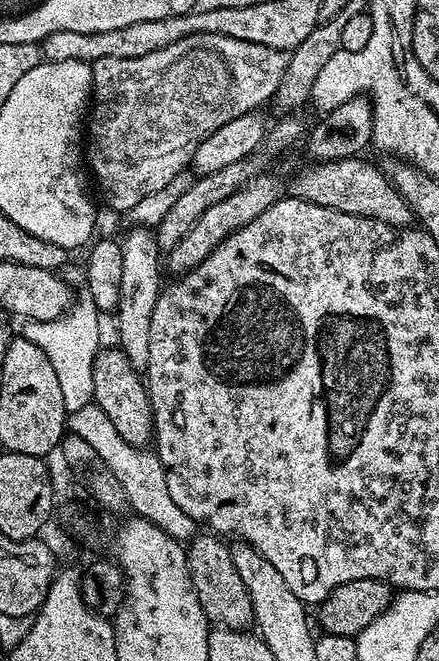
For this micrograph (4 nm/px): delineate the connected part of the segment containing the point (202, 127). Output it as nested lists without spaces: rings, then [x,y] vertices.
[[[194,32],[186,37],[171,42],[160,50],[153,50],[136,58],[98,58],[92,62],[92,98],[90,101],[90,119],[86,124],[86,168],[92,171],[104,200],[116,212],[131,213],[132,208],[140,199],[149,194],[155,194],[176,177],[179,172],[185,171],[192,161],[192,152],[200,143],[206,141],[210,134],[225,126],[226,122],[246,115],[247,112],[255,113],[263,109],[264,103],[271,101],[276,95],[276,90],[282,82],[282,74],[288,69],[288,52],[283,52],[270,46],[258,46],[254,42],[242,42],[238,38],[230,38],[222,34],[210,34],[209,32]]]

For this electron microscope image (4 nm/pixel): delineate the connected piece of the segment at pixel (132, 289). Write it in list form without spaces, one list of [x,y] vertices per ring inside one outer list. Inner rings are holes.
[[[132,226],[119,243],[122,254],[122,282],[114,311],[116,332],[120,335],[118,347],[130,360],[130,366],[144,370],[150,362],[150,318],[154,318],[154,306],[158,302],[162,287],[162,254],[156,245],[153,229],[148,226]]]

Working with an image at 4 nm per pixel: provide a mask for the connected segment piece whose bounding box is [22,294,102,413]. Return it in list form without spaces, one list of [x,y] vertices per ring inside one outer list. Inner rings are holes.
[[[89,295],[81,296],[82,298],[77,297],[72,307],[66,311],[72,316],[72,320],[80,320],[80,324],[76,324],[80,332],[48,332],[48,326],[44,321],[27,321],[22,328],[23,336],[38,346],[49,359],[50,366],[53,367],[61,385],[63,406],[67,413],[72,413],[93,401],[93,364],[102,342],[101,313]],[[40,328],[44,328],[44,332],[40,332]]]

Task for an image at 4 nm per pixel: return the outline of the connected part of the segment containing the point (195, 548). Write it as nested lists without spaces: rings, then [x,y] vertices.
[[[203,532],[197,533],[192,540],[190,540],[187,543],[186,546],[186,554],[187,554],[187,569],[190,570],[190,582],[191,585],[194,586],[194,592],[196,593],[198,597],[198,604],[201,606],[203,612],[206,614],[209,623],[212,623],[216,626],[223,626],[225,628],[232,628],[232,629],[238,629],[238,630],[244,630],[247,629],[251,622],[253,621],[253,606],[250,603],[250,596],[248,595],[246,591],[246,586],[243,585],[242,578],[239,577],[238,570],[235,569],[234,560],[232,556],[231,547],[226,543],[224,544],[221,540],[223,540],[219,535],[216,535],[212,532],[205,532],[206,534],[203,534]]]

